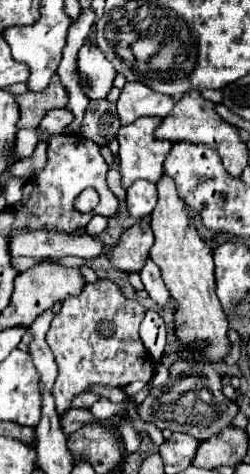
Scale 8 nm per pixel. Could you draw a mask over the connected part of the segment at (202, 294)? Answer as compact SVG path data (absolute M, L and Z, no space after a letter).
M160 178L158 184L158 206L150 214L150 226L154 232L154 246L150 250L150 258L160 266L162 278L170 290L172 300L176 302L176 334L182 346L188 346L194 340L208 340L210 346L206 354L210 360L222 360L224 354L230 350L228 342L228 320L216 296L216 282L214 282L214 262L212 262L212 248L204 242L204 238L194 228L186 204L178 196L172 178Z

